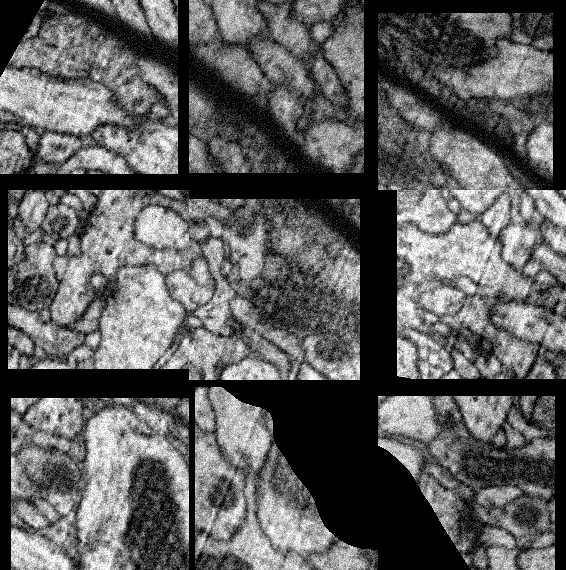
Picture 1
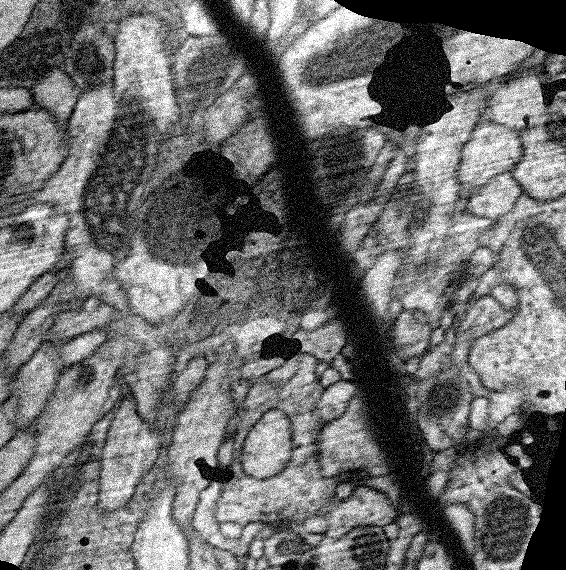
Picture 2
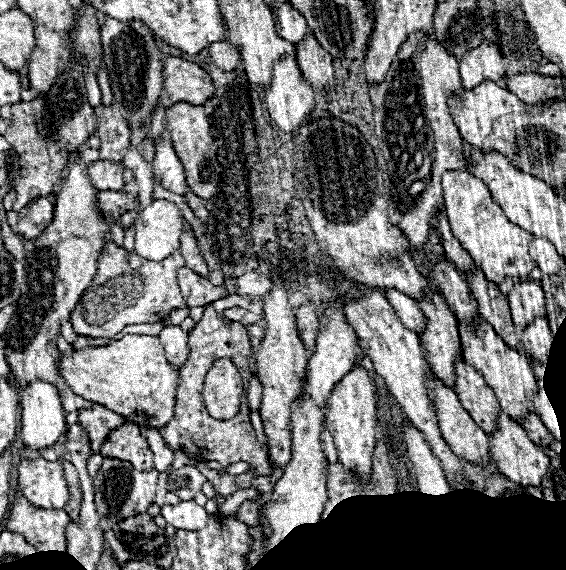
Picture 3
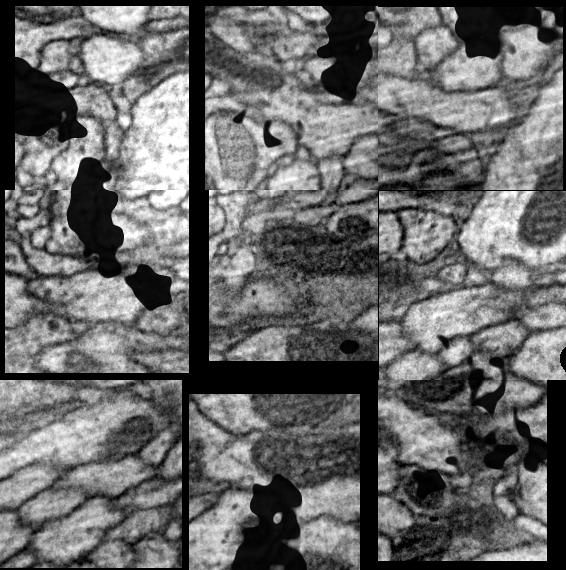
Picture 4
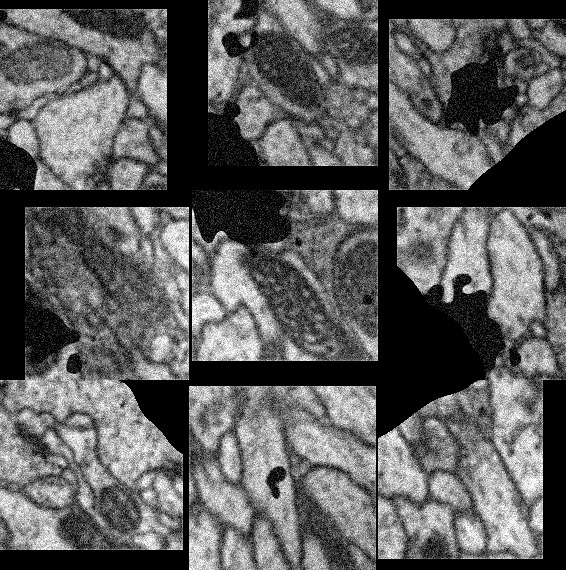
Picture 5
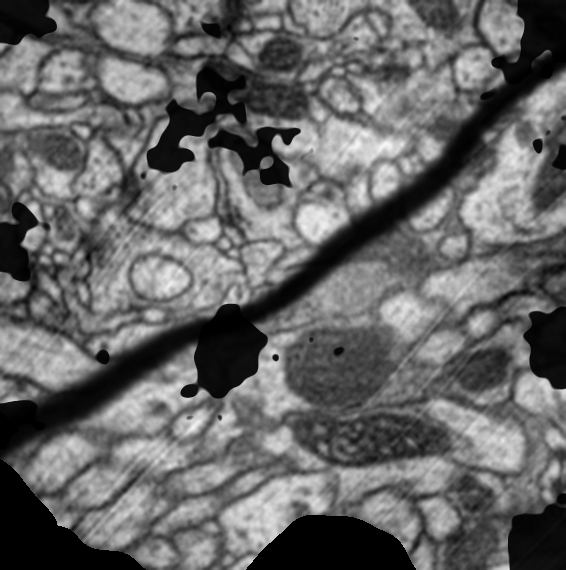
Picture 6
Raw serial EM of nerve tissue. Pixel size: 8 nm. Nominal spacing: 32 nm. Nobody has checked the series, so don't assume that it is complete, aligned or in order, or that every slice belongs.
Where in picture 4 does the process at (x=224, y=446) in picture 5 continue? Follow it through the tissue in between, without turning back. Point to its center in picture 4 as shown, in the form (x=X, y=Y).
(x=152, y=456)

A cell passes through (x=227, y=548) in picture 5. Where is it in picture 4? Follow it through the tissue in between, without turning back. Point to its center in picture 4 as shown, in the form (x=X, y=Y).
(x=46, y=506)

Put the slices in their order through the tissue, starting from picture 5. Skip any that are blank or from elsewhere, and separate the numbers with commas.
5, 3, 6, 2, 1, 4

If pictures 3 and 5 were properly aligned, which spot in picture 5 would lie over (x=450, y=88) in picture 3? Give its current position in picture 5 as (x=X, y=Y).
(x=239, y=308)

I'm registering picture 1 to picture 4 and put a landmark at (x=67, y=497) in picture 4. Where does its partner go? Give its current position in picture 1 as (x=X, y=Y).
(x=199, y=24)

